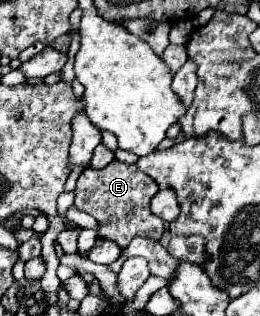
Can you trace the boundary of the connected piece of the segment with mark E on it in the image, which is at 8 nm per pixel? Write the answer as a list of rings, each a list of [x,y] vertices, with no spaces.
[[[112,160],[106,168],[94,170],[86,168],[76,184],[74,204],[94,216],[100,224],[100,236],[116,242],[122,250],[130,244],[130,238],[146,236],[150,240],[160,240],[164,232],[164,222],[150,212],[150,200],[158,192],[158,184],[138,170],[136,164],[120,164]]]

